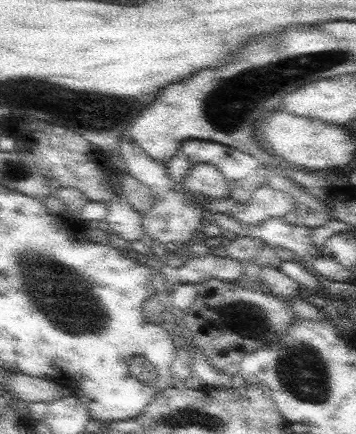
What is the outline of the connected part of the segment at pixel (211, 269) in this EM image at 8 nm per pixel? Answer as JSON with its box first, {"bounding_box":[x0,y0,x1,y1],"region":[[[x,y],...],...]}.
{"bounding_box":[179,254,244,284],"region":[[[214,254],[194,255],[184,265],[179,266],[179,279],[182,284],[195,284],[210,279],[220,279],[226,282],[238,281],[244,275],[242,261],[231,256],[216,256]]]}

